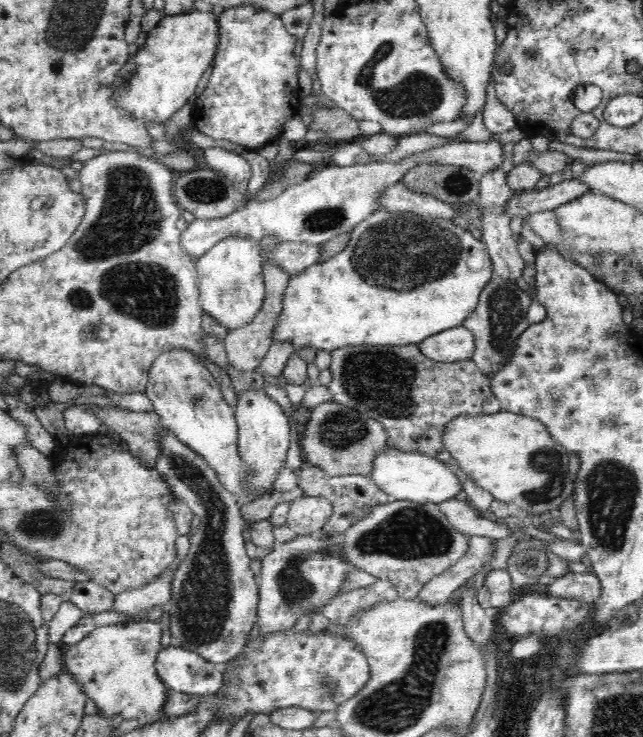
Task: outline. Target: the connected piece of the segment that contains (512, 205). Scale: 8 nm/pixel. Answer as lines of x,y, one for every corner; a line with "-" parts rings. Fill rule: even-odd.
574,179
562,181
543,189
527,189
521,195
515,192
508,202
510,217
532,215
542,210
555,210
562,204
576,200
588,192
593,192
586,184

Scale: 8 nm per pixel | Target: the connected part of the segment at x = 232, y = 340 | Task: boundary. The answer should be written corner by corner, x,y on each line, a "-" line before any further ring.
263,264
265,281
265,299
263,307
258,311
254,320
244,328
229,330
223,343
227,354
227,362
235,366
238,370
258,370
260,362
274,340
274,330
278,326
280,315
282,314
284,293
291,282
291,278
284,270
273,266
273,264

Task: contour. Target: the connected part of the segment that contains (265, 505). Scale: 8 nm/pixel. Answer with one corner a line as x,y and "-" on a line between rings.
299,486
284,493
278,493
273,490
270,493
266,492
260,495
254,502
250,502
250,504
240,506
240,513
244,517
244,520
250,523
268,519
277,504
291,502
302,496
305,496
305,494

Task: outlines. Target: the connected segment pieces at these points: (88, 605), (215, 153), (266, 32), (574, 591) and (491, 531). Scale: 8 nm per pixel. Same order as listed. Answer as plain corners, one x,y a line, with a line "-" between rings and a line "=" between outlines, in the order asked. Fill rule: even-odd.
92,579
78,582
70,593
70,600
83,614
102,613
113,609
116,594
=
218,146
206,148
203,151
204,159
210,167
232,180
241,194
247,192
248,183
252,178
252,168
242,156
=
240,4
221,8
218,13
218,46
212,60
212,74
203,93
193,104
192,124
200,133
214,141
228,140
250,151
283,136
285,122
300,113
302,93
298,83
301,57
294,56
296,40
285,28
277,14
255,4
=
569,572
555,578
547,586
558,597
594,604
601,597
601,582
594,573
=
450,499
438,504
438,509
461,533
469,536
484,536
494,539
508,538
514,534
504,524
481,517
467,500

